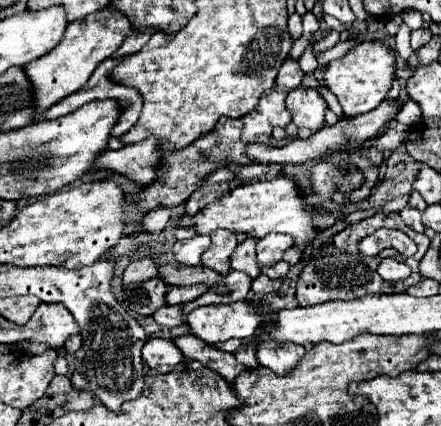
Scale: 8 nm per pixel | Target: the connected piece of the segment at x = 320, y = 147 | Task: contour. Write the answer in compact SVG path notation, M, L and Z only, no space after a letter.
M381 102L375 110L363 114L363 116L355 116L355 118L345 118L345 120L339 120L335 126L329 126L329 128L323 128L319 132L315 132L311 138L307 140L291 140L287 146L283 148L269 148L269 146L249 146L247 154L249 158L261 162L261 164L287 164L287 162L295 162L295 164L303 164L307 160L313 160L313 158L323 158L323 156L329 156L333 152L339 152L339 150L351 150L351 148L357 148L361 146L367 138L373 138L377 136L377 132L387 126L395 114L397 114L397 102Z

